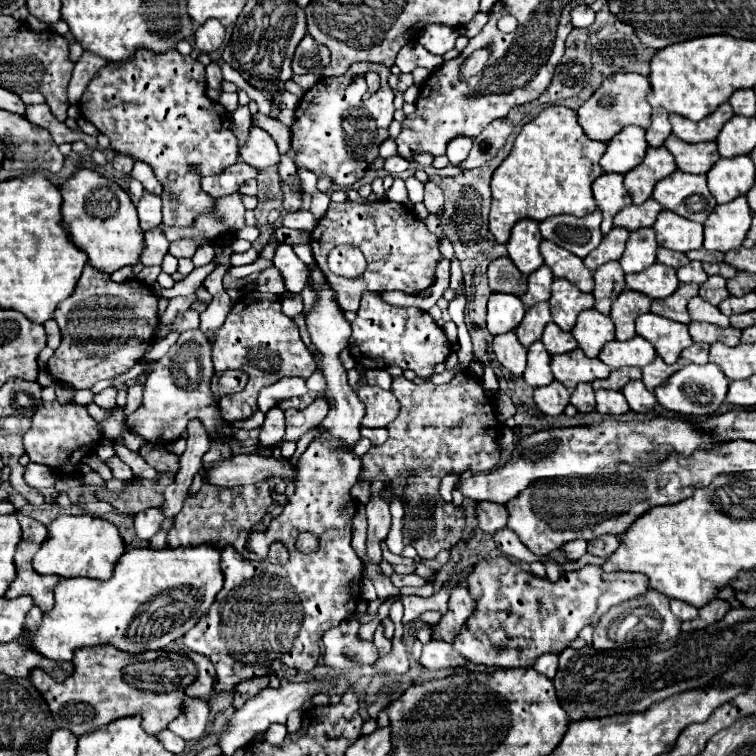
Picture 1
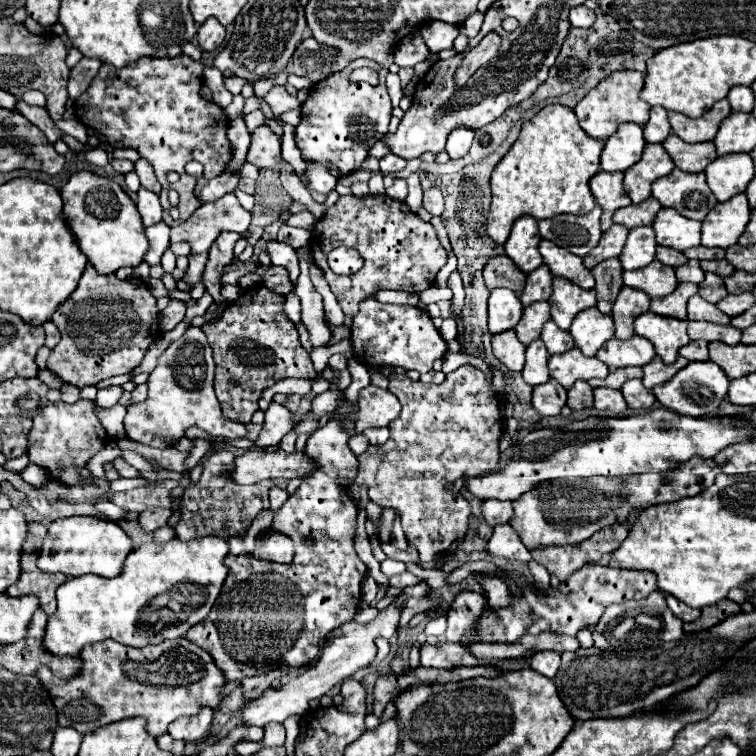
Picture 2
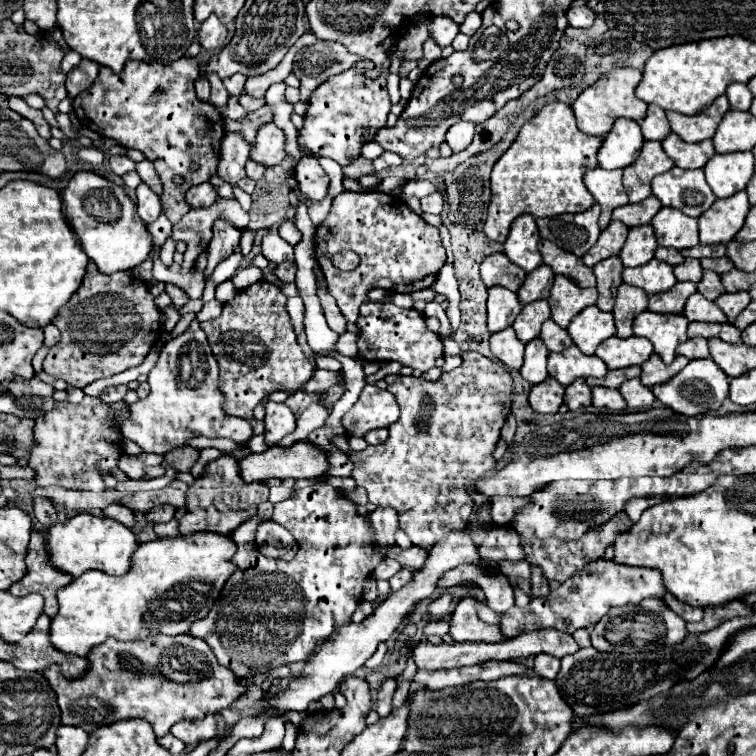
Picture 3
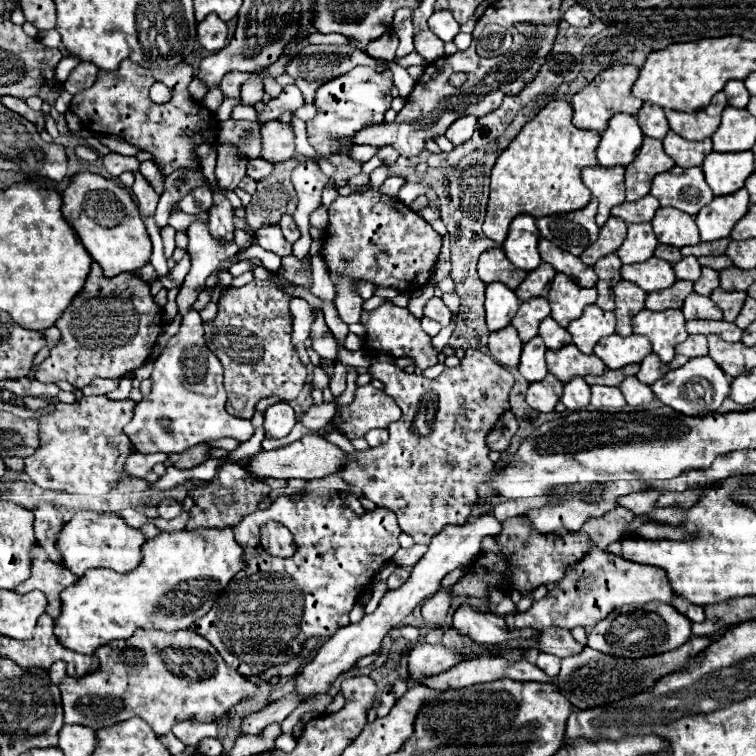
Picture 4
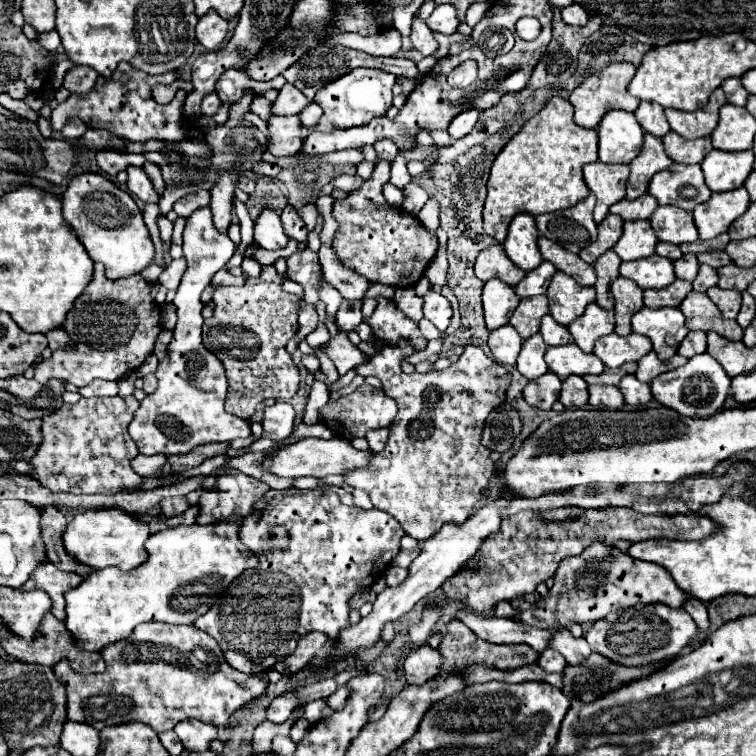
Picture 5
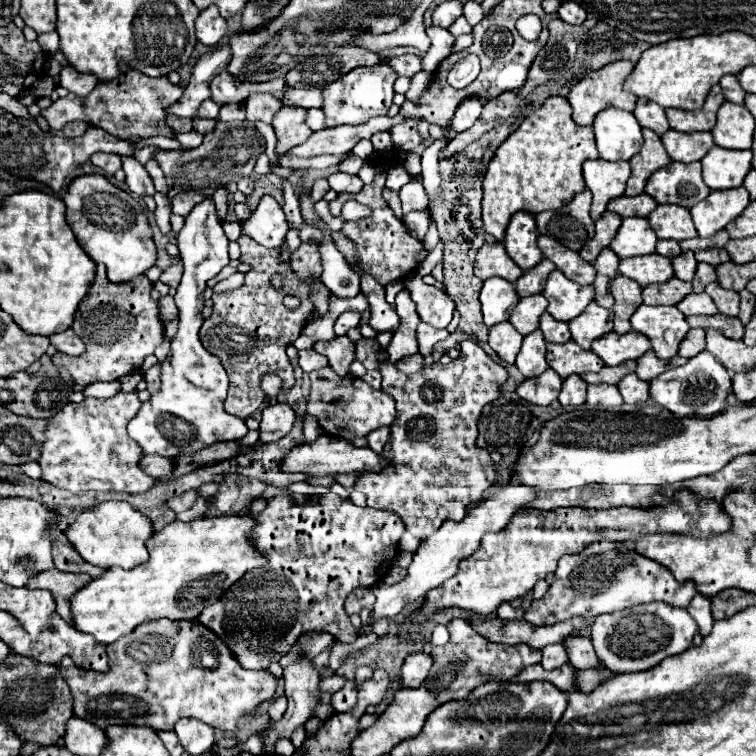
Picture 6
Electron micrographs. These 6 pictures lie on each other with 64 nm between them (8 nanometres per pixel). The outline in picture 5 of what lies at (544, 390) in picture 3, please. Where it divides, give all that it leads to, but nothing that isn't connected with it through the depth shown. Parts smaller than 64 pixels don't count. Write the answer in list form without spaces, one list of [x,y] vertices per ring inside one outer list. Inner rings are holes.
[[[546,372],[538,380],[528,382],[526,388],[522,390],[522,396],[530,406],[550,410],[560,396],[560,386],[562,386],[562,380],[554,372]]]

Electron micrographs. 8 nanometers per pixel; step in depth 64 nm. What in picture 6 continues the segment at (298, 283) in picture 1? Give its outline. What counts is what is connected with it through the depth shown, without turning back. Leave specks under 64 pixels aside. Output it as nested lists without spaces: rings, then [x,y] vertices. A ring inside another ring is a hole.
[[[266,194],[260,198],[260,204],[250,214],[250,218],[242,222],[242,232],[266,248],[268,246],[280,248],[288,232],[288,224],[286,224],[284,210],[274,196]]]

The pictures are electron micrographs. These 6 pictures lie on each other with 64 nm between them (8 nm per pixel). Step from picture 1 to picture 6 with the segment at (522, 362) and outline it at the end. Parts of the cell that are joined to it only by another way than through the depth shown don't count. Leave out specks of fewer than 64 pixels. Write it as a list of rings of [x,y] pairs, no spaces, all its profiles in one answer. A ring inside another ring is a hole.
[[[500,322],[500,324],[494,324],[490,328],[488,344],[504,362],[514,364],[516,354],[520,352],[522,334],[510,322]]]

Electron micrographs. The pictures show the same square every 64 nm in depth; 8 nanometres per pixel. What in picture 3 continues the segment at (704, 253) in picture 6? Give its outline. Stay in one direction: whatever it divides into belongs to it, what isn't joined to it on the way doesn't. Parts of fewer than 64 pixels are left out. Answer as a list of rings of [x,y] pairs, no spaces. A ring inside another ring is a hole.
[[[726,256],[724,258],[702,258],[700,264],[702,264],[704,270],[712,270],[712,272],[718,272],[718,274],[724,274],[724,272],[734,268],[734,264]]]

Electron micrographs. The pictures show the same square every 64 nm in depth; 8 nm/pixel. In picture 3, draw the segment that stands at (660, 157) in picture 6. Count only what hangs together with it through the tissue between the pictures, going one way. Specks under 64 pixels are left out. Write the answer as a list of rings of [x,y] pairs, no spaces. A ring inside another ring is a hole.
[[[646,140],[636,162],[624,168],[624,188],[630,202],[640,202],[648,198],[652,194],[650,192],[652,178],[668,172],[670,168],[674,168],[674,162],[672,158],[666,156],[662,144],[654,140]]]

